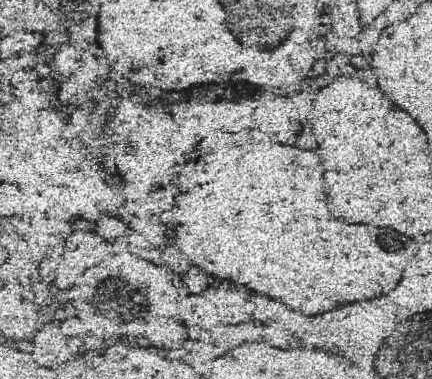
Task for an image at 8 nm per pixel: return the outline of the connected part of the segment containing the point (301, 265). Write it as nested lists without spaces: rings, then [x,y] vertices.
[[[250,130],[238,132],[238,134],[212,132],[198,146],[198,150],[192,154],[192,158],[184,166],[182,178],[178,182],[178,204],[176,204],[176,210],[172,212],[172,218],[176,220],[176,234],[178,234],[178,244],[182,248],[182,254],[186,258],[194,260],[202,270],[206,270],[211,276],[244,285],[248,289],[258,292],[258,294],[266,294],[272,300],[278,300],[278,302],[290,306],[292,310],[300,312],[300,314],[308,314],[308,316],[310,314],[322,314],[322,312],[328,312],[328,310],[344,306],[344,304],[354,304],[354,302],[360,302],[360,300],[370,300],[370,298],[388,294],[390,290],[394,290],[400,284],[408,262],[416,254],[414,240],[404,236],[402,232],[396,232],[396,230],[390,230],[390,240],[388,240],[384,230],[378,230],[378,228],[372,228],[372,226],[366,226],[366,224],[354,226],[354,224],[340,220],[328,208],[328,198],[326,198],[324,188],[326,188],[326,172],[324,172],[322,158],[316,152],[302,150],[302,148],[296,148],[296,146],[282,146],[282,144],[270,142],[266,136],[250,132]]]

